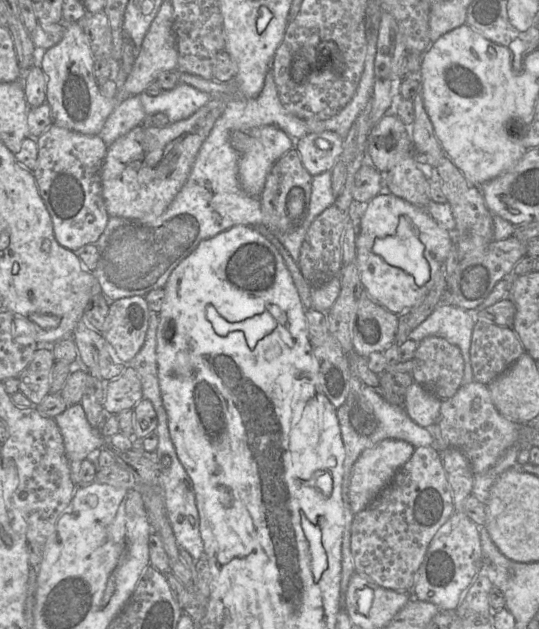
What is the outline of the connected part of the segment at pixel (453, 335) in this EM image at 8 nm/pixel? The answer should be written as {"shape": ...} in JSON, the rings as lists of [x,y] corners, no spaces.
{"shape":[[[442,302],[410,332],[408,338],[418,343],[425,337],[438,336],[457,346],[464,360],[462,385],[468,384],[474,381],[470,346],[475,322],[474,313]]]}

